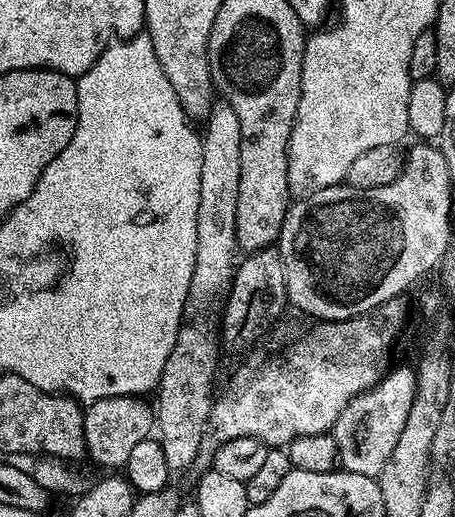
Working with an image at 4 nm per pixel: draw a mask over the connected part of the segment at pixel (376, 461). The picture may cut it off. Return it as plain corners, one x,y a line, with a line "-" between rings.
396,368
387,371
367,392
353,396
348,406
340,410
340,418
336,418
332,435
338,451
338,464
345,471
377,478
392,450
396,450
404,422
408,422
408,410
412,410
412,398
416,398
415,369

